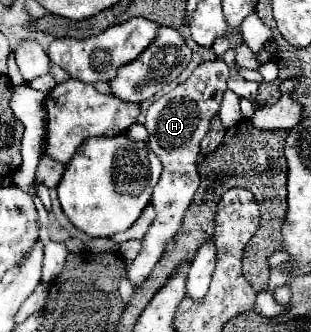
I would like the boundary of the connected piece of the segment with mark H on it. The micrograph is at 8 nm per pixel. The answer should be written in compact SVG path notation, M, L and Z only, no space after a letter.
M222 59L204 61L192 71L192 75L184 83L180 83L176 89L156 99L146 113L144 127L150 133L146 143L162 161L162 175L152 193L152 207L156 211L156 219L152 221L142 239L142 249L138 257L128 265L128 281L132 283L134 289L142 287L146 279L152 275L158 259L164 255L168 241L180 229L182 217L200 185L202 179L198 173L200 141L208 135L210 123L220 111L222 95L228 89L228 79L230 69Z

